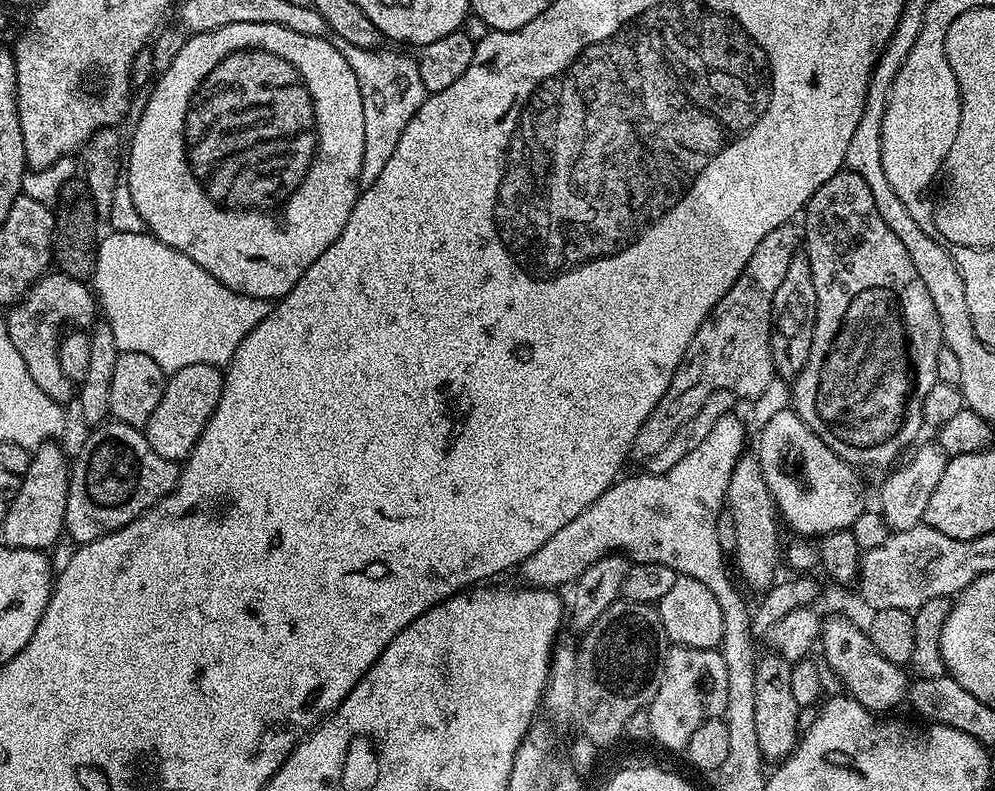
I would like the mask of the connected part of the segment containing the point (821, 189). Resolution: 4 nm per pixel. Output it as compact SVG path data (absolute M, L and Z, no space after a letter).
M841 170L834 174L834 178L830 178L830 182L822 182L822 186L818 186L818 190L808 199L808 205L804 207L802 213L803 220L802 252L803 255L808 257L808 261L810 262L810 274L814 274L814 294L818 294L818 314L816 315L816 325L814 326L814 342L810 342L810 356L806 362L806 366L802 366L802 370L790 384L792 389L791 407L800 415L802 422L806 422L806 426L810 426L810 430L814 430L814 434L818 434L818 438L822 438L822 442L826 442L826 446L830 446L830 450L834 450L834 454L838 454L838 458L845 460L851 468L857 470L869 468L872 472L878 471L879 468L884 468L883 470L891 469L901 459L900 451L919 434L920 428L922 429L922 425L924 424L924 419L922 418L922 402L926 398L926 394L930 394L930 386L934 386L938 382L936 379L938 350L944 343L942 326L938 322L938 310L934 310L934 302L930 298L930 290L926 290L926 285L922 282L922 277L919 276L918 269L915 268L913 260L910 259L910 253L906 251L906 246L902 246L898 234L894 234L894 230L890 230L890 226L886 226L886 222L882 222L882 214L878 214L878 206L874 206L874 197L870 195L870 186L866 186L866 182L861 176L847 170Z

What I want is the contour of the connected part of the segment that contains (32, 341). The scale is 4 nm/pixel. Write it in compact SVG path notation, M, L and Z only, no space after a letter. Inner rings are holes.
M52 270L41 276L31 290L11 305L7 312L8 337L10 342L14 342L14 350L22 354L22 362L26 362L30 378L34 378L34 386L38 386L42 394L63 401L70 389L70 381L62 374L62 366L58 363L62 329L68 325L76 328L92 326L98 314L98 300L93 289L83 280L75 280L62 271Z

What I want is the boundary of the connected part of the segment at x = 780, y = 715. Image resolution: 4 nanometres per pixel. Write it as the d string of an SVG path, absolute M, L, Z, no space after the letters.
M761 655L756 661L756 673L754 674L754 734L758 736L758 746L765 761L779 762L788 759L788 755L796 750L798 733L802 728L802 723L800 724L802 709L798 706L798 702L794 702L794 694L790 687L792 664L781 656L767 655Z

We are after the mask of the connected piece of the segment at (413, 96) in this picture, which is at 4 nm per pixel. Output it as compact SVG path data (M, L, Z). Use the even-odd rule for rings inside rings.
M339 41L342 58L350 62L350 70L354 70L354 78L358 78L358 86L362 94L362 110L366 122L366 146L362 146L361 189L372 185L374 178L382 174L390 154L398 147L398 138L402 138L402 130L406 130L406 122L414 118L414 114L422 106L426 95L422 86L422 74L418 74L418 66L413 57L403 56L400 52L384 52L374 48L350 46L350 42Z

